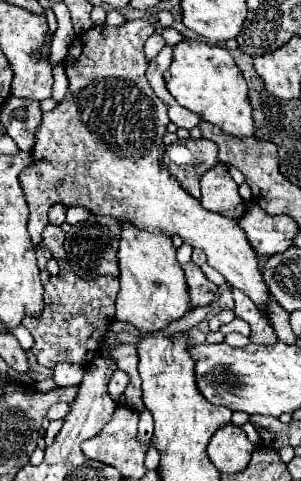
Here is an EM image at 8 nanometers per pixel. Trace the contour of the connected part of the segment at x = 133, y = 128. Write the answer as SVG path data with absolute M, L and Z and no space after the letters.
M131 20L127 22L125 26L107 26L107 24L101 24L101 26L95 26L91 28L89 32L85 32L83 36L77 36L75 42L71 44L69 52L67 52L67 66L65 66L65 72L67 72L67 78L69 78L69 90L63 98L63 102L59 102L59 106L51 112L43 112L43 120L41 120L41 126L37 128L37 134L35 134L35 148L33 148L33 164L29 168L25 168L21 174L19 174L19 184L23 186L23 194L25 194L25 200L27 200L27 206L29 206L29 234L33 238L35 244L41 244L43 242L43 228L49 224L49 218L47 218L47 212L53 204L57 202L63 202L67 206L85 206L87 210L91 210L93 214L101 214L101 216L111 216L111 218L117 218L119 222L133 222L137 228L143 228L143 230L149 230L149 232L161 232L161 234L169 234L169 236L181 236L183 242L187 242L189 246L193 248L201 248L205 254L207 254L207 262L217 270L221 272L227 282L239 290L243 290L255 304L259 304L259 310L267 316L267 298L269 298L269 292L267 292L267 286L263 282L263 276L257 268L257 254L251 250L251 244L247 242L241 226L237 222L231 222L231 218L223 218L221 214L215 214L215 212L209 212L201 206L199 200L191 198L185 190L181 190L181 186L175 182L175 178L171 178L171 174L167 174L165 170L165 164L163 164L163 152L165 152L165 144L163 144L163 136L167 132L167 124L169 124L169 118L167 118L167 106L155 96L155 92L151 90L147 78L145 78L145 68L149 64L145 52L143 52L143 44L145 40L155 32L155 26L147 20Z

